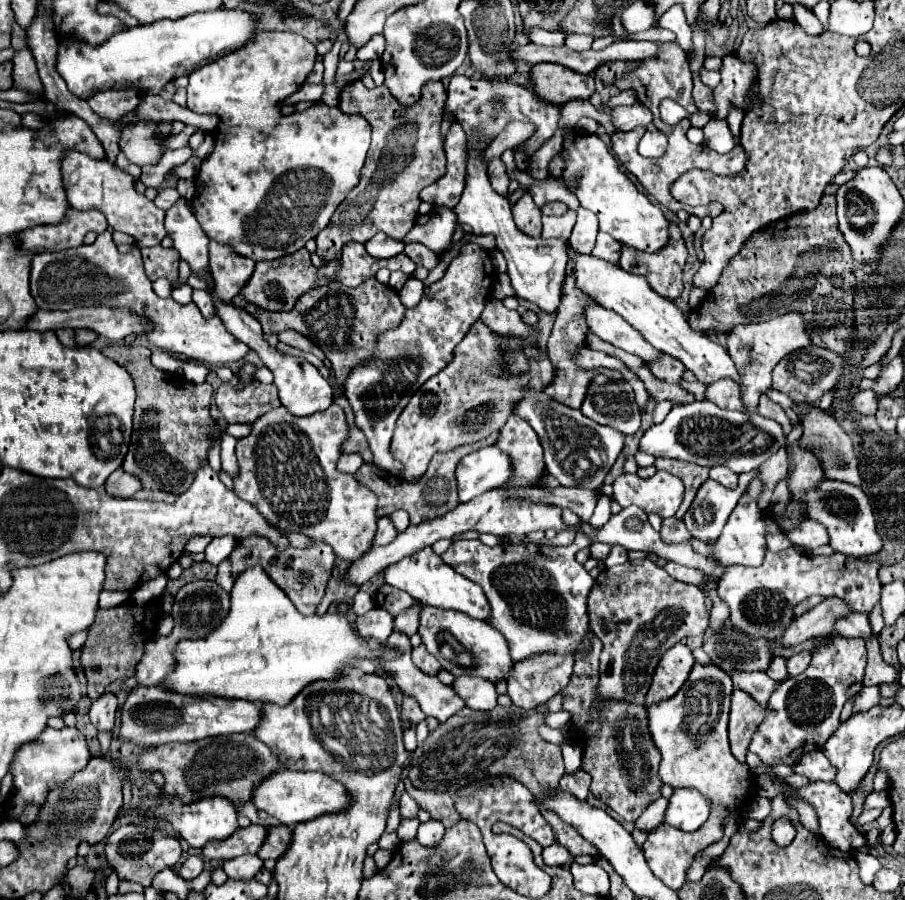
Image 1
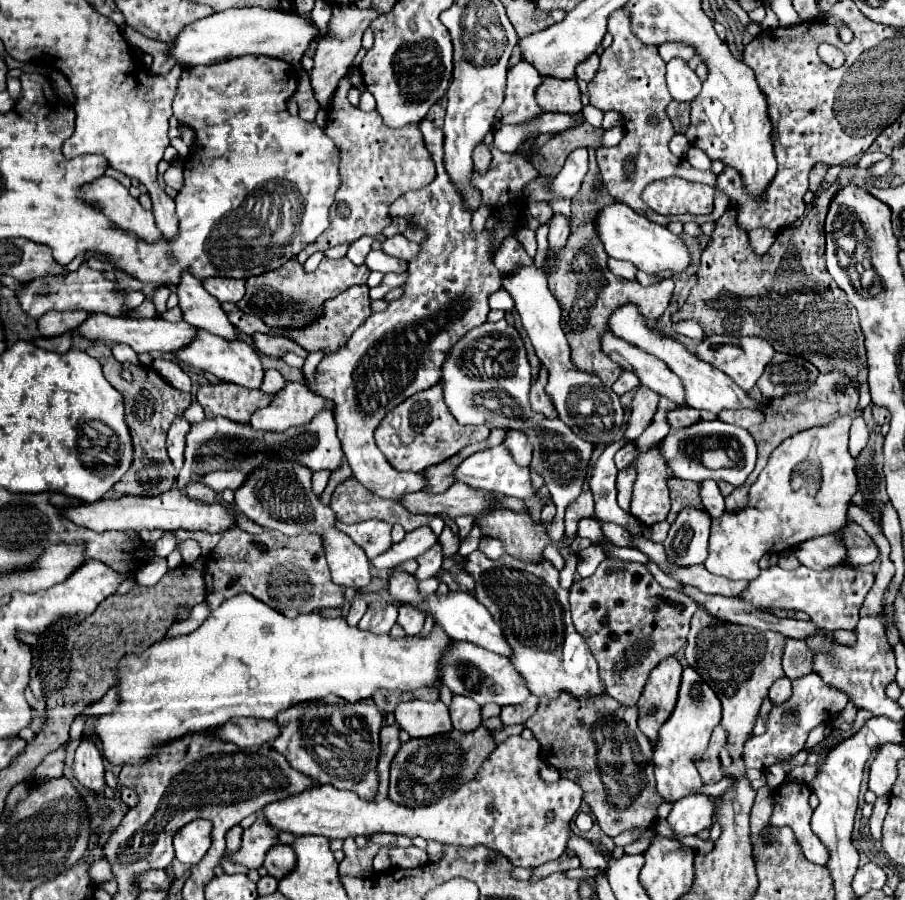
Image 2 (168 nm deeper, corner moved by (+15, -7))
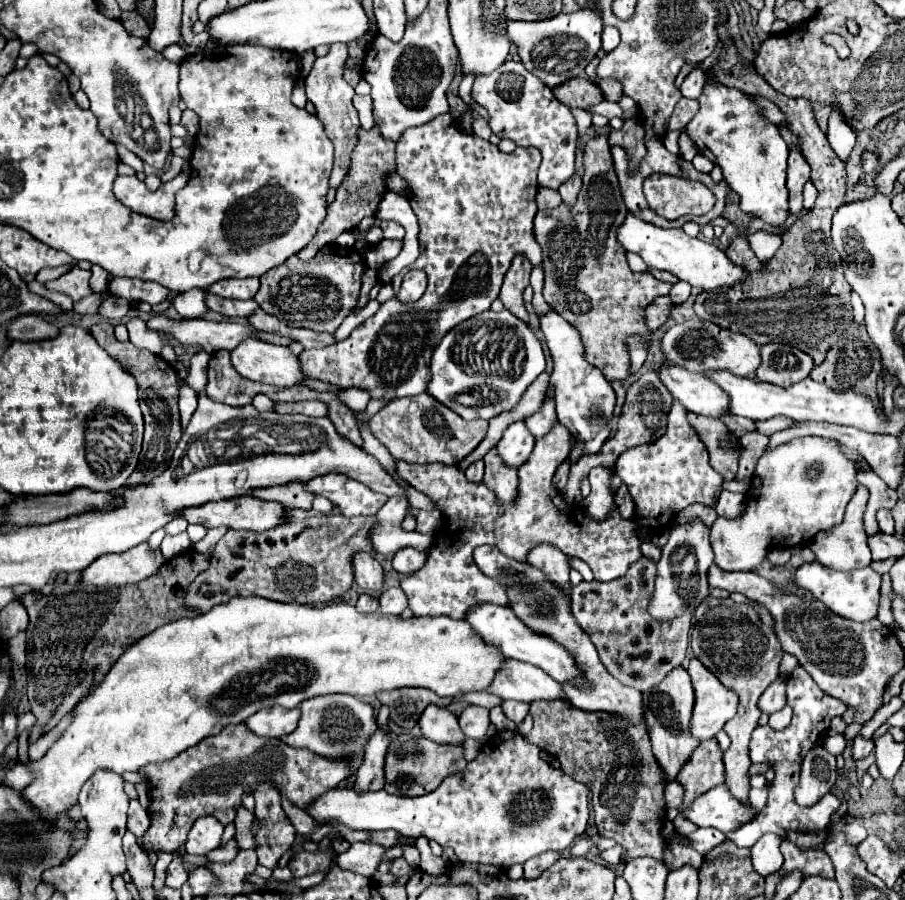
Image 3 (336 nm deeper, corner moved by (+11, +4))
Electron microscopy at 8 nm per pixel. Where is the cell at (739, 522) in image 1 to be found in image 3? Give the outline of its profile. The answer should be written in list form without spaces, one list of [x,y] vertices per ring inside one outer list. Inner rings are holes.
[[[804,436],[764,452],[746,496],[746,510],[734,520],[718,518],[710,528],[714,564],[726,572],[752,570],[772,544],[808,544],[818,532],[842,522],[856,486],[856,466],[840,452],[836,440]]]

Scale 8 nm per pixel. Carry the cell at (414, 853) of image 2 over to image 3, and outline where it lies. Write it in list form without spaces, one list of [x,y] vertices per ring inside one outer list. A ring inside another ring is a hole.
[[[358,842],[358,844],[352,844],[344,854],[336,856],[336,866],[370,878],[378,872],[378,864],[384,854],[386,854],[386,850],[378,844]]]

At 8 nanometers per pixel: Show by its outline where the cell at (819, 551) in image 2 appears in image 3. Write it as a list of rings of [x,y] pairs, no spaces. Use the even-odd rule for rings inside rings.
[[[858,486],[848,508],[846,508],[846,516],[844,522],[840,526],[834,526],[832,530],[824,530],[820,534],[816,534],[816,538],[808,544],[812,548],[812,552],[816,554],[816,558],[834,570],[854,570],[854,568],[866,568],[872,562],[870,556],[870,548],[868,548],[868,538],[864,532],[864,512],[866,512],[866,502],[868,502],[868,488],[866,486]]]

